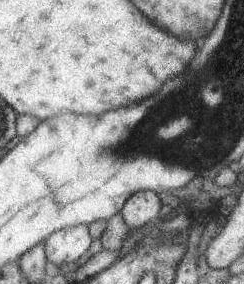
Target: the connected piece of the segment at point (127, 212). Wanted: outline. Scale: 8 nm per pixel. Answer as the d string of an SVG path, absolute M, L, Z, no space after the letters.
M137 191L125 199L119 214L128 229L136 229L136 227L146 225L149 221L155 222L155 219L161 216L161 205L160 198L153 191Z

